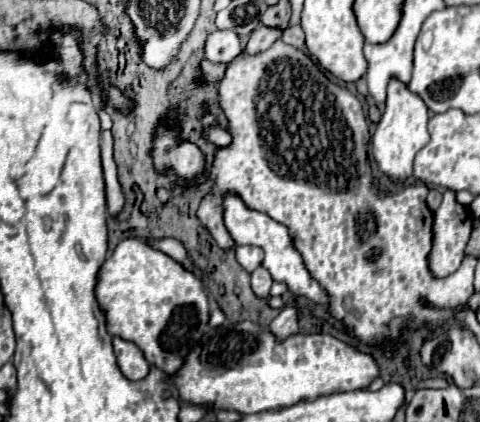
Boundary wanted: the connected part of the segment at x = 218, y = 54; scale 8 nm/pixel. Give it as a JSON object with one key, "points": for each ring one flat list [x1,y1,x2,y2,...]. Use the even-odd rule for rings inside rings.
{"points":[[214,30,212,34,208,34,204,44,204,54,210,62,232,62,240,52,240,40,230,30]]}

